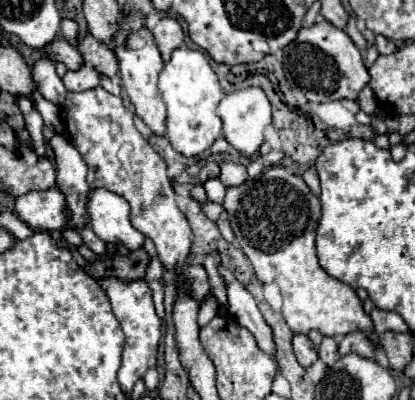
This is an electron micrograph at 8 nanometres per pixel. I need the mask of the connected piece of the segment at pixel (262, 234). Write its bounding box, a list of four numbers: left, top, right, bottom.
[222,165,378,345]

